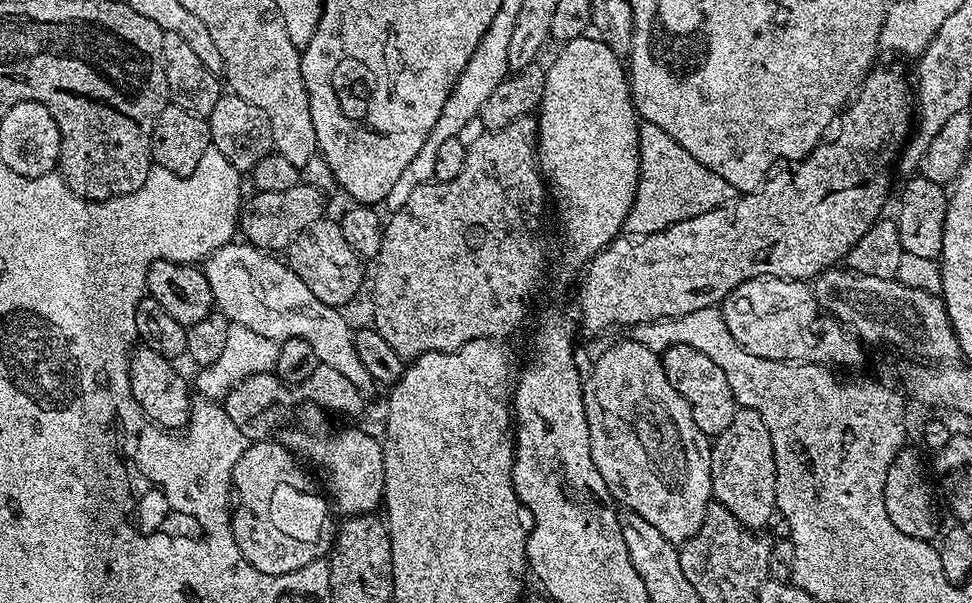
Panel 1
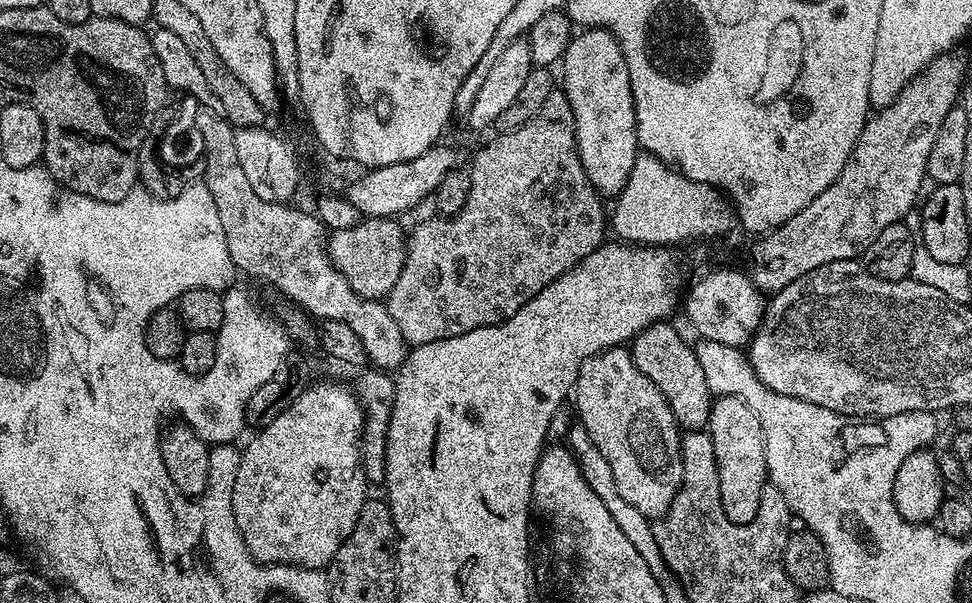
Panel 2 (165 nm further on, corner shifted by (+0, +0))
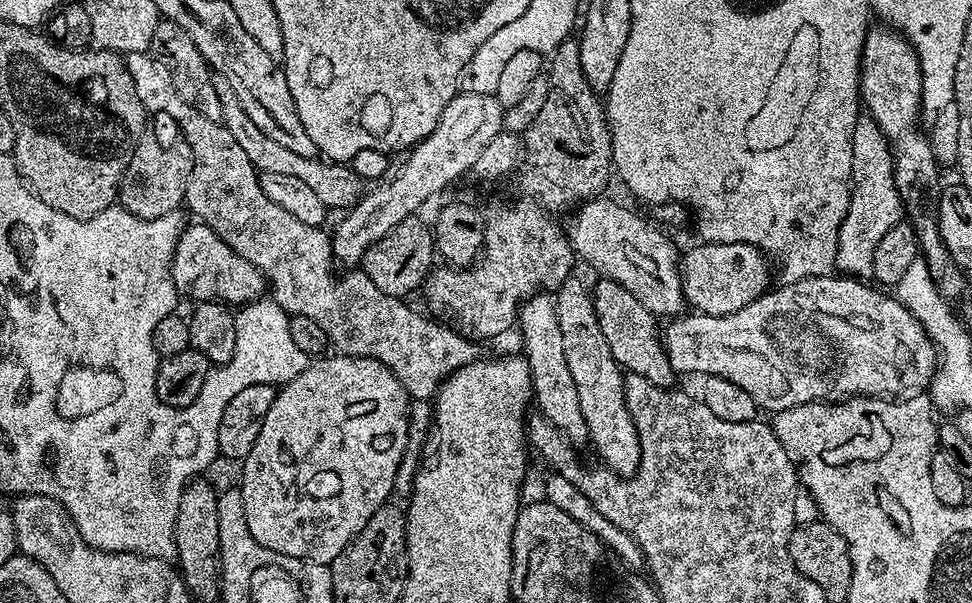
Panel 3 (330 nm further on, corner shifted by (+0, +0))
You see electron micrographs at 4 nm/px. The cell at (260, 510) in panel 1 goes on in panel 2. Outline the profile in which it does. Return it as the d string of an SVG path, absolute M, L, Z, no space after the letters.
M320 380L309 383L308 389L302 393L274 422L270 422L264 428L255 433L256 436L249 442L238 456L236 465L236 477L234 478L234 498L230 507L234 510L234 518L237 519L240 537L246 542L253 561L262 564L292 564L295 568L327 569L332 563L334 554L338 554L339 547L350 537L362 514L363 504L370 492L368 477L364 475L364 461L360 455L360 445L364 434L364 411L360 405L360 398L351 387L344 384L335 384L332 380Z

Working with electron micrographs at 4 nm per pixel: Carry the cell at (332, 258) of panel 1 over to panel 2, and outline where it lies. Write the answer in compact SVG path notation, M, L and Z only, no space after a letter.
M391 216L364 218L358 226L350 226L350 230L338 230L329 235L328 257L332 259L332 265L362 298L383 301L390 290L394 290L394 282L398 282L402 274L406 247L406 228L404 232L400 223Z

